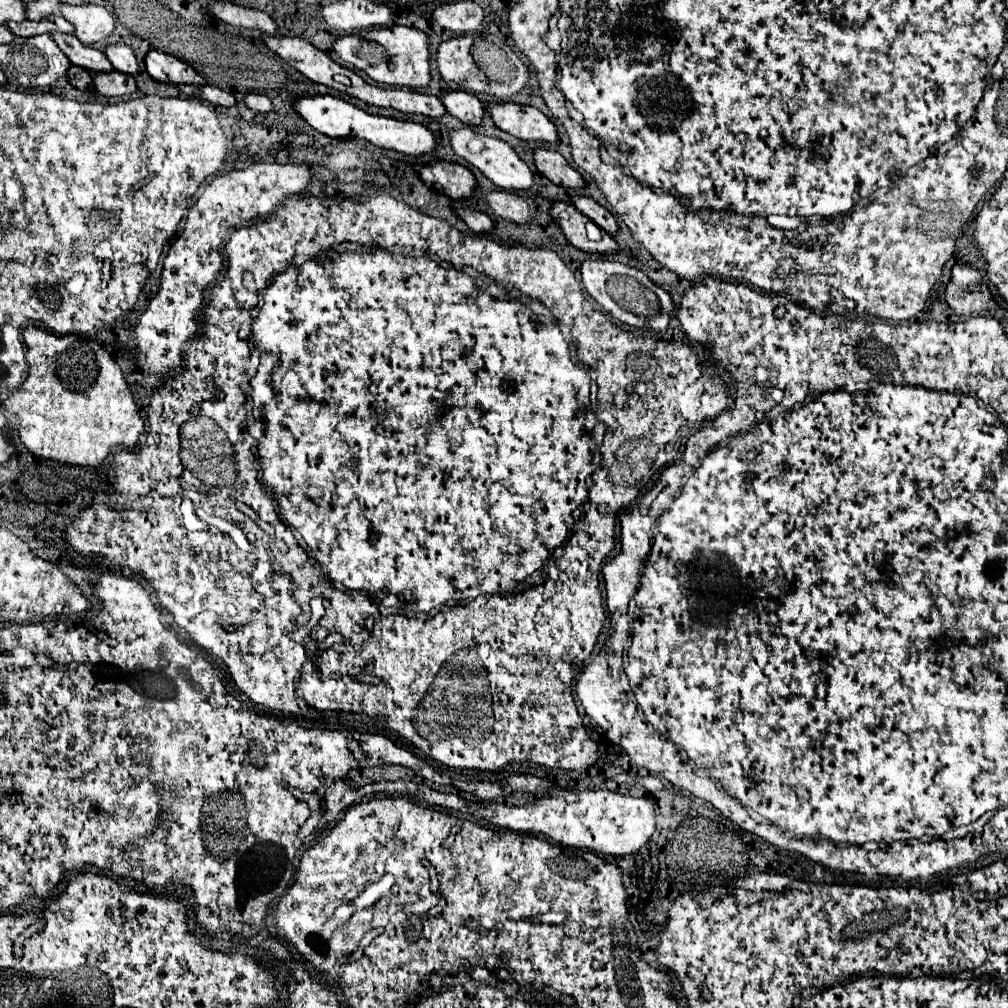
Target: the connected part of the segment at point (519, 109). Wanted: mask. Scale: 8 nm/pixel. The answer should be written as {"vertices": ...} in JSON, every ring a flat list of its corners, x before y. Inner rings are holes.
{"vertices":[[490,103,486,111,492,115,492,121,502,131,524,139,524,141,542,141,556,143,558,131,556,125,538,109,518,103]]}

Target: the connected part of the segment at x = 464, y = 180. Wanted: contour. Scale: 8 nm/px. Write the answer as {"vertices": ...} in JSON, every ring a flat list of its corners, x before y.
{"vertices":[[436,161,432,165,416,167,416,171,420,173,422,181,428,187,436,189,438,193,442,193,454,201,472,197,476,191,476,185,478,185,472,171,468,167,456,165,456,163]]}

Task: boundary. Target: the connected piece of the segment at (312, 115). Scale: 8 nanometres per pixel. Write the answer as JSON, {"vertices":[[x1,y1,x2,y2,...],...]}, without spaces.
{"vertices":[[316,95,316,97,302,97,296,103,296,111,320,133,330,137,362,137,374,143,382,149,392,149,404,155,426,155,440,147,440,141,434,137,434,133,416,121,398,121,392,117,380,117,380,115,368,115,366,111,338,99,332,95]]}

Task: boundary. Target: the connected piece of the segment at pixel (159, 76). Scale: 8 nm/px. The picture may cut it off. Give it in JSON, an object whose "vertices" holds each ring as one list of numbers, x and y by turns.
{"vertices":[[150,51,146,55,146,69,148,73,162,83,192,83,192,85,206,85,206,79,202,75,196,73,196,69,188,63,184,63,182,59,168,55,168,53,160,53,160,51]]}

